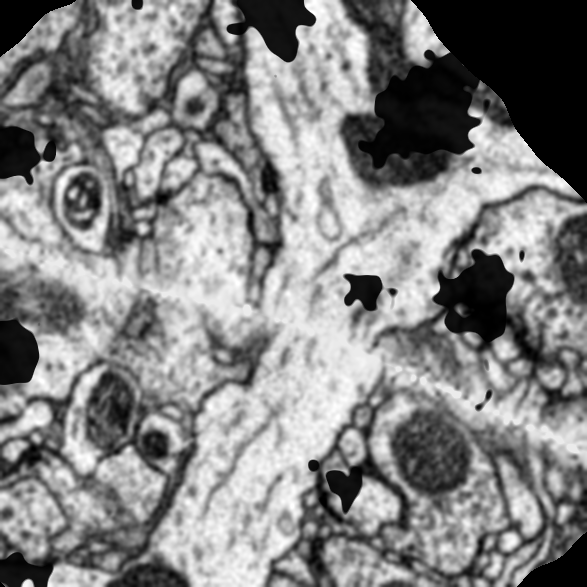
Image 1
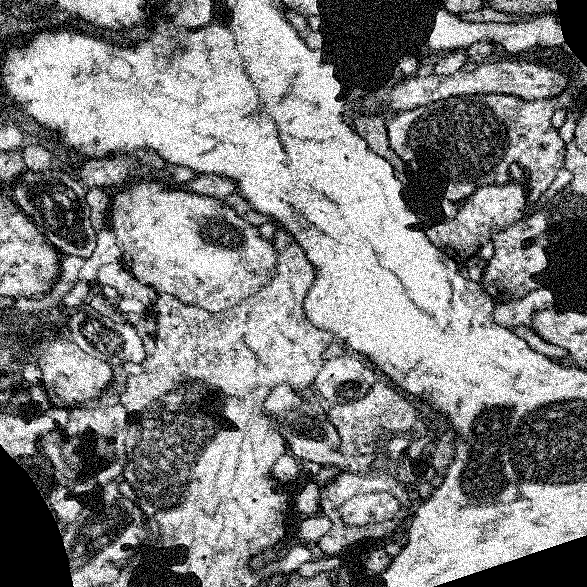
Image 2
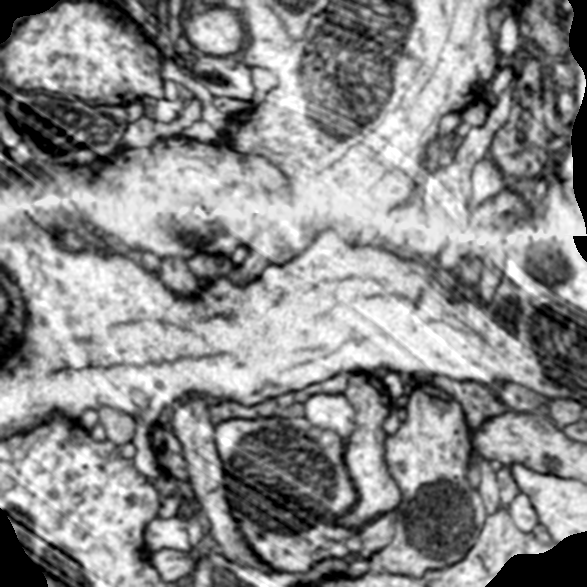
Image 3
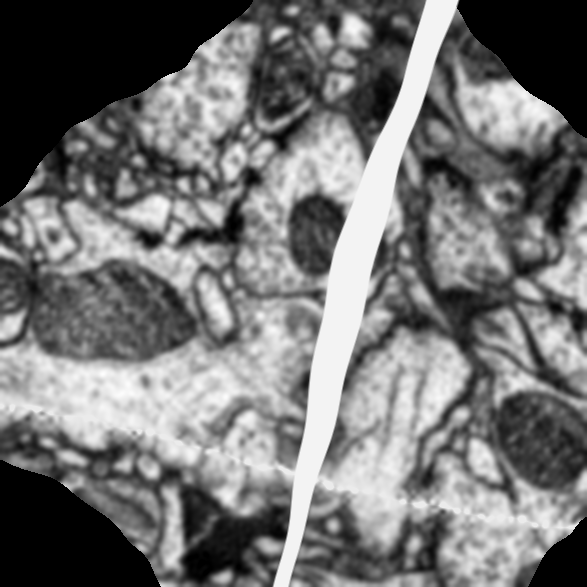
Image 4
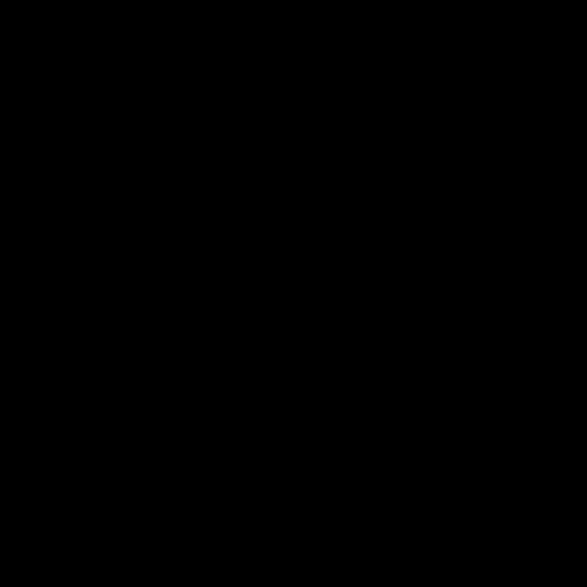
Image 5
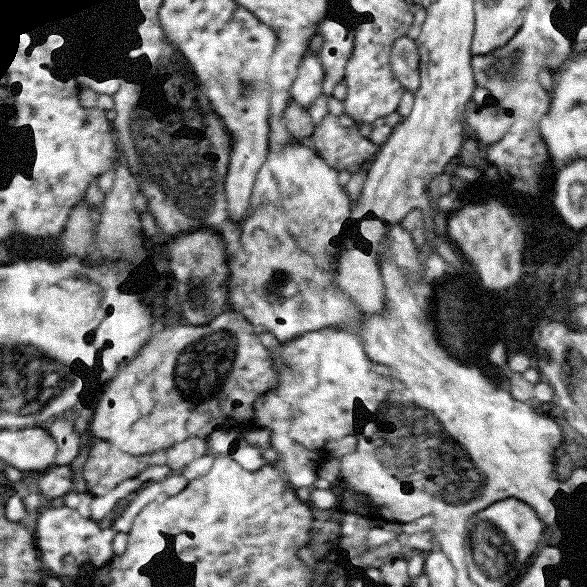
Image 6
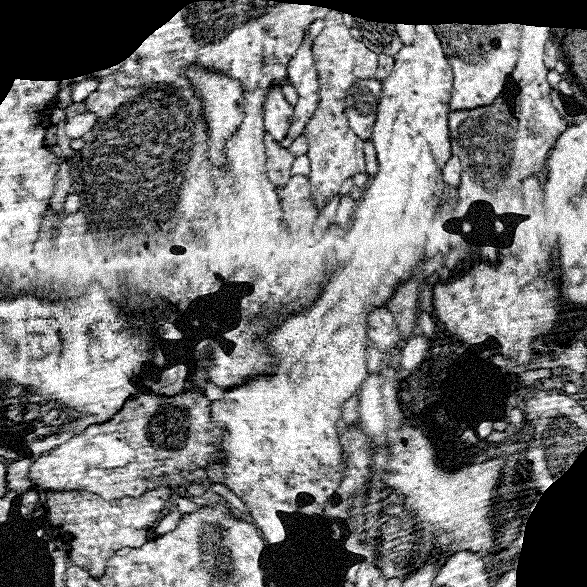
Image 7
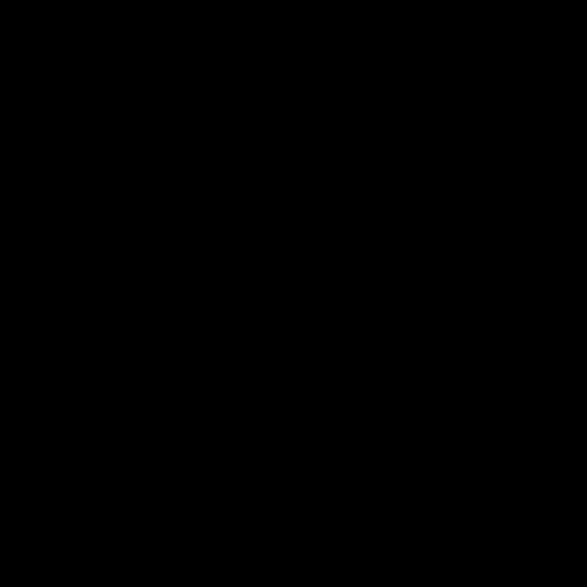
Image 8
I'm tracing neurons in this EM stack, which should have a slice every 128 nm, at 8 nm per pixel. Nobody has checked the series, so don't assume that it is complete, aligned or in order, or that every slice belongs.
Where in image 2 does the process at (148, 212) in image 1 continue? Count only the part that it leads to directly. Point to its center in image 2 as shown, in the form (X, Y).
(127, 306)

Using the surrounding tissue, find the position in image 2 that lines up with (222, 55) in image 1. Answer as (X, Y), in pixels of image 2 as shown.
(24, 167)

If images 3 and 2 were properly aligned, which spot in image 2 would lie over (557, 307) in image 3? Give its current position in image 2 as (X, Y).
(516, 464)

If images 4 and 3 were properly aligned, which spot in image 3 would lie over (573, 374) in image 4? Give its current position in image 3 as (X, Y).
(197, 482)

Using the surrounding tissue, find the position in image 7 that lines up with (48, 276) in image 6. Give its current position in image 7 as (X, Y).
(33, 327)

